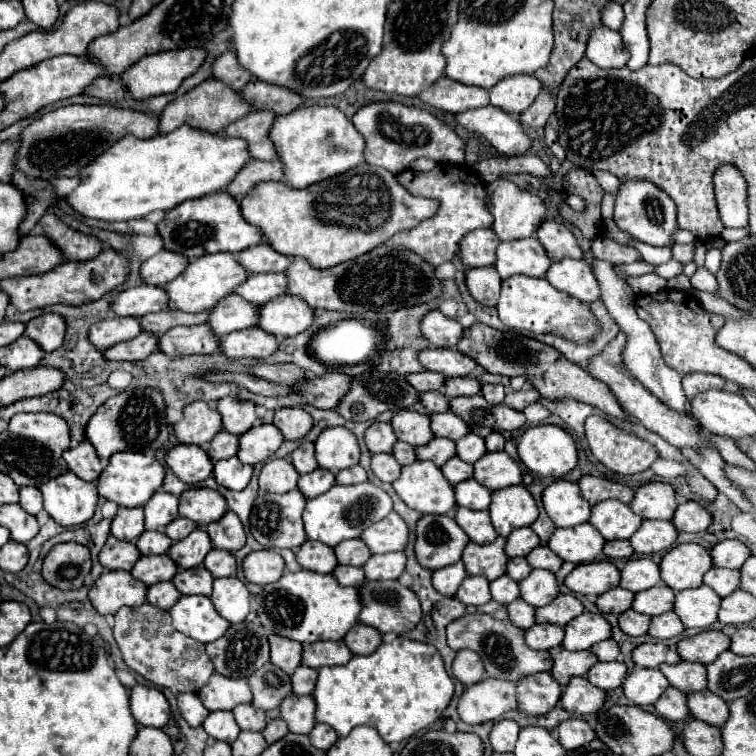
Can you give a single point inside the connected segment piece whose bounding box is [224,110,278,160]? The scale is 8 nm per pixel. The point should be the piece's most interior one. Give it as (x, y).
(255, 127)

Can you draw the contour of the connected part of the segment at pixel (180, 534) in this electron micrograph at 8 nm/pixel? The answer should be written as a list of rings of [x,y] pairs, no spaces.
[[[176,518],[176,520],[172,520],[168,526],[166,526],[166,536],[172,540],[172,542],[178,542],[178,540],[182,540],[182,538],[186,538],[192,530],[196,528],[196,524],[192,522],[192,520],[186,520],[186,518]]]

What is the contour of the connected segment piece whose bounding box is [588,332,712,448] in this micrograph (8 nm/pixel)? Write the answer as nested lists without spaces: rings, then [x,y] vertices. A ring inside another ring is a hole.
[[[620,332],[606,348],[602,354],[594,356],[588,364],[588,370],[590,374],[594,374],[594,378],[606,382],[610,386],[610,390],[614,392],[614,396],[618,398],[618,402],[622,404],[622,408],[632,416],[636,418],[642,426],[646,426],[648,430],[660,434],[666,442],[678,446],[678,448],[702,448],[702,446],[712,446],[710,442],[710,432],[706,432],[702,428],[702,424],[698,422],[698,418],[694,418],[690,412],[678,412],[670,406],[666,406],[664,402],[660,402],[652,392],[648,392],[624,366],[622,362],[622,350],[624,350],[624,344],[626,344],[626,334]]]

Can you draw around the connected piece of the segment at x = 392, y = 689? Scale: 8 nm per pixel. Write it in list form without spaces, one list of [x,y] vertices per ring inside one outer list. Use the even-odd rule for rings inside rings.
[[[398,638],[390,644],[380,644],[378,650],[368,656],[352,656],[352,660],[344,666],[320,668],[316,690],[312,696],[316,700],[316,714],[314,714],[316,722],[332,726],[340,738],[348,736],[352,728],[368,724],[378,730],[378,734],[386,744],[392,744],[392,742],[402,742],[414,736],[416,732],[428,728],[450,704],[452,694],[454,694],[454,682],[446,674],[438,650],[430,648],[430,644]]]

